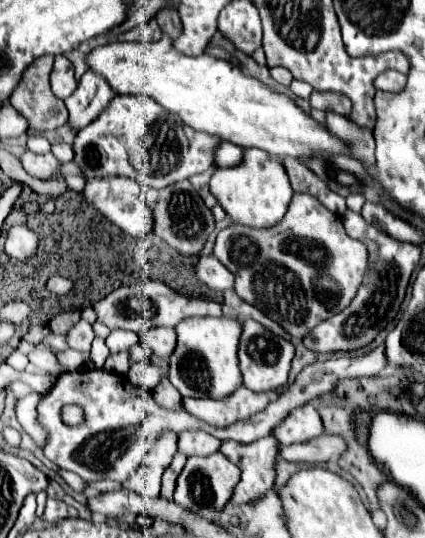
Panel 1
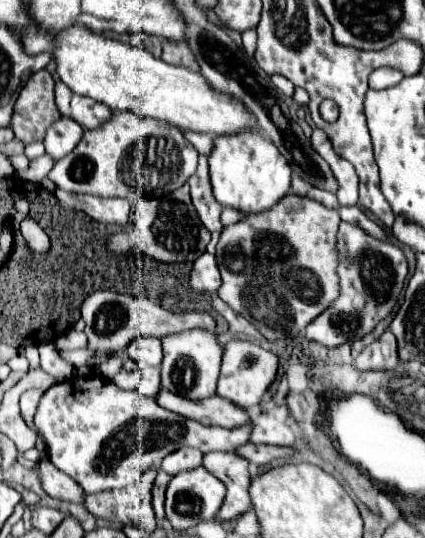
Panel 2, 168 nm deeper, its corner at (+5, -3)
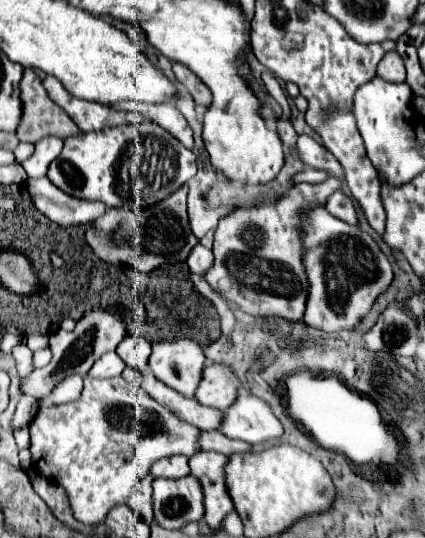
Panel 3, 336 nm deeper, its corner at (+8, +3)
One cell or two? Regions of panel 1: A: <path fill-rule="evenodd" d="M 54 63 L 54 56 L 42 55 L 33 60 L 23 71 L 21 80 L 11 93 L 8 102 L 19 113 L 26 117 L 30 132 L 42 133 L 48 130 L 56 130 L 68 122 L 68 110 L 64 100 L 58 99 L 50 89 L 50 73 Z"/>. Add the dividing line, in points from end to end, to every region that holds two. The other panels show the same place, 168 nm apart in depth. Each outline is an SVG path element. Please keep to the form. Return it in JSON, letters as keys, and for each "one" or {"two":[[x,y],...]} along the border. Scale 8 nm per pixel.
{"A":"one"}

